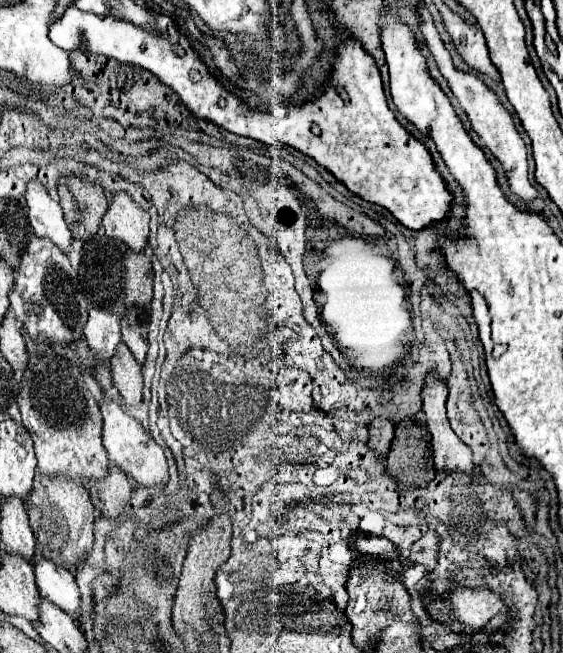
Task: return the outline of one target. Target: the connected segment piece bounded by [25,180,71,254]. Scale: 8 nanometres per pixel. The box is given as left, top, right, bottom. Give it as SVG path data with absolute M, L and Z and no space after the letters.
M37 180L27 182L25 202L29 208L29 222L37 236L51 238L55 246L59 246L65 254L69 254L71 232L63 220L63 210L59 202L55 202L43 184Z

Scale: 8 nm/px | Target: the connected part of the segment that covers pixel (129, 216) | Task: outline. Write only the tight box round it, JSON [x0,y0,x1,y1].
[103,192,149,252]

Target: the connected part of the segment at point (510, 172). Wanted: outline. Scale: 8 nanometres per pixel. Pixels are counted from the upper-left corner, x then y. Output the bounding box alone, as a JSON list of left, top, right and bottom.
[421,16,537,202]

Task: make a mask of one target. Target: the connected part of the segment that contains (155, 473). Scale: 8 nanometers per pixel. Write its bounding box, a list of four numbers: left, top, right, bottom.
[99,392,169,486]

